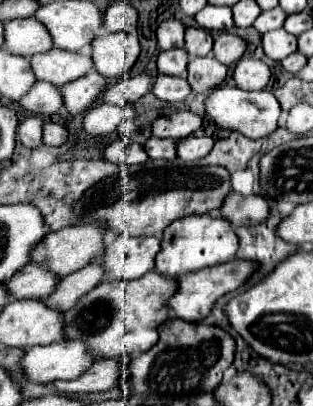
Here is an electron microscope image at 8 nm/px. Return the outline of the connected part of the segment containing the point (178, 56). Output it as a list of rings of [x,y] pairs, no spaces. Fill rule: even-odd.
[[[174,48],[160,52],[158,56],[158,72],[162,74],[174,74],[174,76],[186,76],[188,66],[188,54],[184,48]]]

